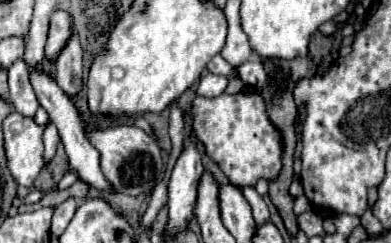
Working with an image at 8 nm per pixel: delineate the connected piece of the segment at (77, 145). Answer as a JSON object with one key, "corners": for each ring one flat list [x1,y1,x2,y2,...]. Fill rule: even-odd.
{"corners":[[30,67,30,83,32,83,32,89,38,97,38,103,48,111,48,117,50,121,58,127,58,133,60,133,60,139,64,143,64,149,66,149,66,155,68,155,68,161,70,161,70,167,78,171,80,179,84,179,86,183,94,185,98,191,102,193,114,192,114,188,110,182,104,177,100,168,100,153,98,149,90,143,90,139,86,137,82,125,80,125,80,115,74,107,74,103,70,101,70,97,60,89,60,85,56,83,56,79,52,75,48,75,44,69,36,69,36,67]]}

